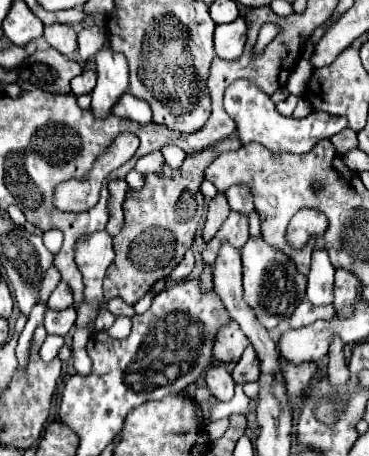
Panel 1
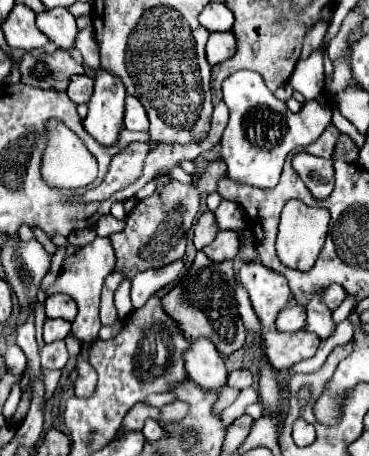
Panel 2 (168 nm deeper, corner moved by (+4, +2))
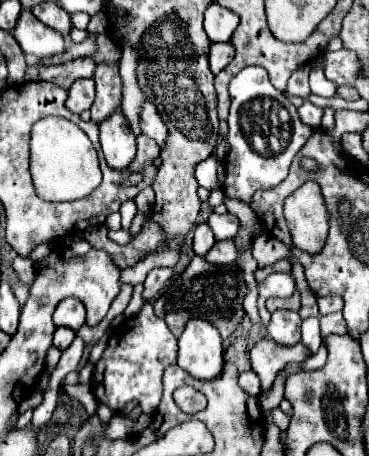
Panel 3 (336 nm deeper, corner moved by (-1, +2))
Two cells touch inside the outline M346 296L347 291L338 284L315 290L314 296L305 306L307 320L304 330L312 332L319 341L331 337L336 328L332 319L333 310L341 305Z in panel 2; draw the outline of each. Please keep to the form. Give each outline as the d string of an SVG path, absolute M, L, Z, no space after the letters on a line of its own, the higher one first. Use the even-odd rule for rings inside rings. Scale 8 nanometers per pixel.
M331 284L324 288L324 304L328 305L328 309L337 309L346 296L348 296L348 293L341 285Z
M324 288L315 290L315 294L305 306L305 310L307 320L304 330L312 332L319 341L333 335L336 324L332 319L333 310L328 309L328 305L324 304Z

